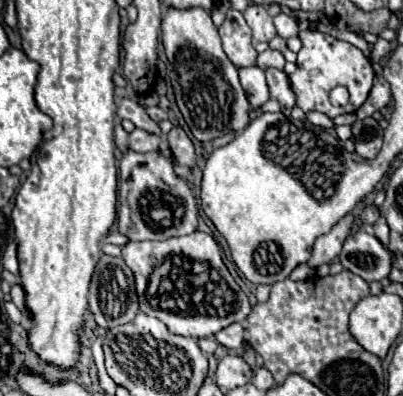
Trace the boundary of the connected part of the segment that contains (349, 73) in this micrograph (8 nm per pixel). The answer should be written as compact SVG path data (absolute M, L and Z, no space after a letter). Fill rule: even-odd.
M301 30L299 38L303 42L303 48L297 54L297 70L289 76L291 88L297 96L297 106L303 112L317 110L317 112L327 114L329 118L335 118L337 114L343 114L343 112L357 112L367 100L373 86L373 78L375 78L375 72L367 56L353 44L337 40L335 36L319 32L319 30ZM339 84L345 86L351 94L349 104L345 108L335 108L329 102L329 92Z

